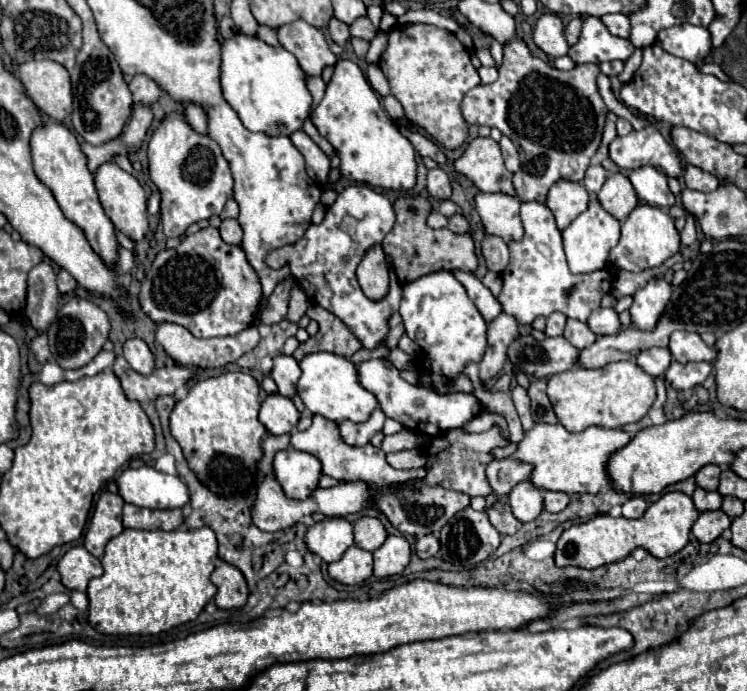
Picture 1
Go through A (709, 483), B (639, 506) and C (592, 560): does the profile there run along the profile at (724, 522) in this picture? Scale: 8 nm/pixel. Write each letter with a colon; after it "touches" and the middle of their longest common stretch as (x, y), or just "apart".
A: apart
B: apart
C: touches (693, 524)

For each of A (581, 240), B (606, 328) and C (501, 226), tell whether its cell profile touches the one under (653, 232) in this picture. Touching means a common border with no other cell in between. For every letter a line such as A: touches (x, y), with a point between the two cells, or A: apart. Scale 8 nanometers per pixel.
A: touches (616, 244)
B: apart
C: apart

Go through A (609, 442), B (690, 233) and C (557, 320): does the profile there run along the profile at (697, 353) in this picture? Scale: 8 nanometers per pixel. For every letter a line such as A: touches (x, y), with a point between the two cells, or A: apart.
A: apart
B: apart
C: apart

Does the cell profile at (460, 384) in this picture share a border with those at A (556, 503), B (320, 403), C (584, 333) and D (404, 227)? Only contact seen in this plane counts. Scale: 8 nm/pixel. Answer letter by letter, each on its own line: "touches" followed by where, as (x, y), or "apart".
A: apart
B: apart
C: apart
D: touches (428, 274)

